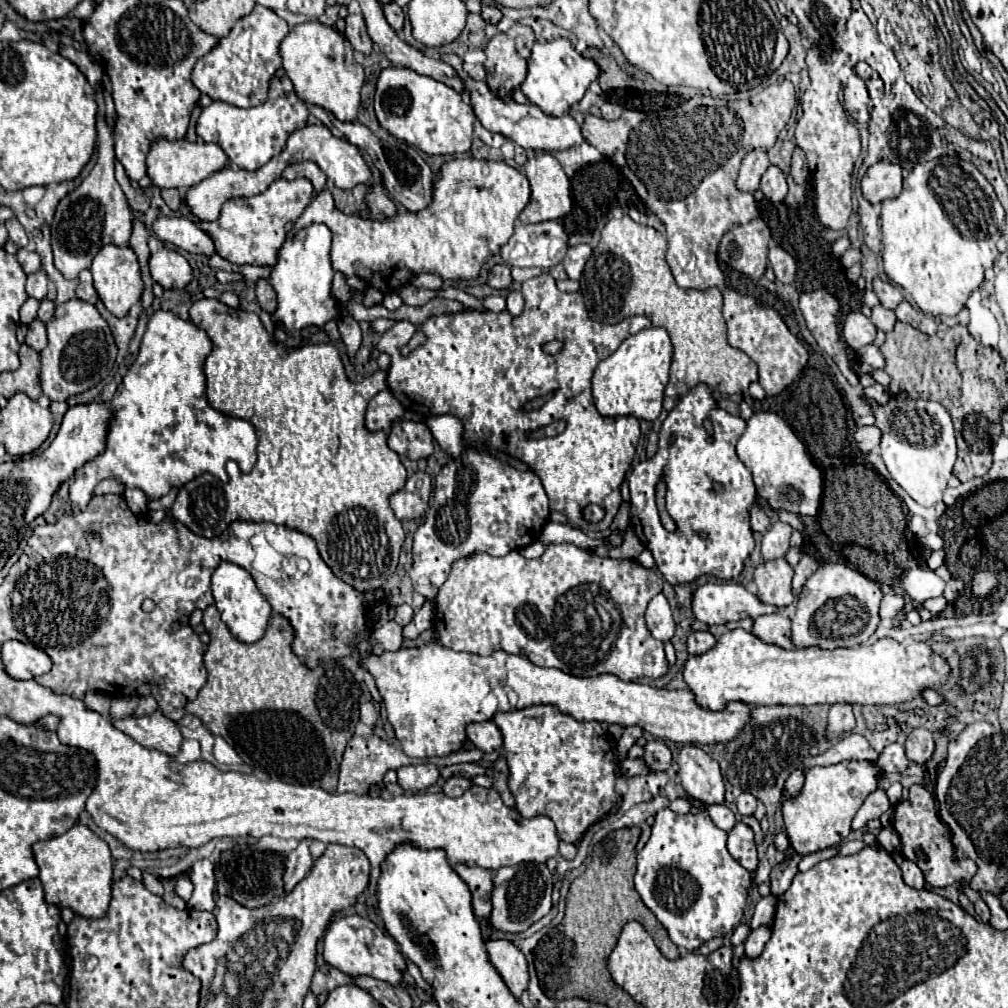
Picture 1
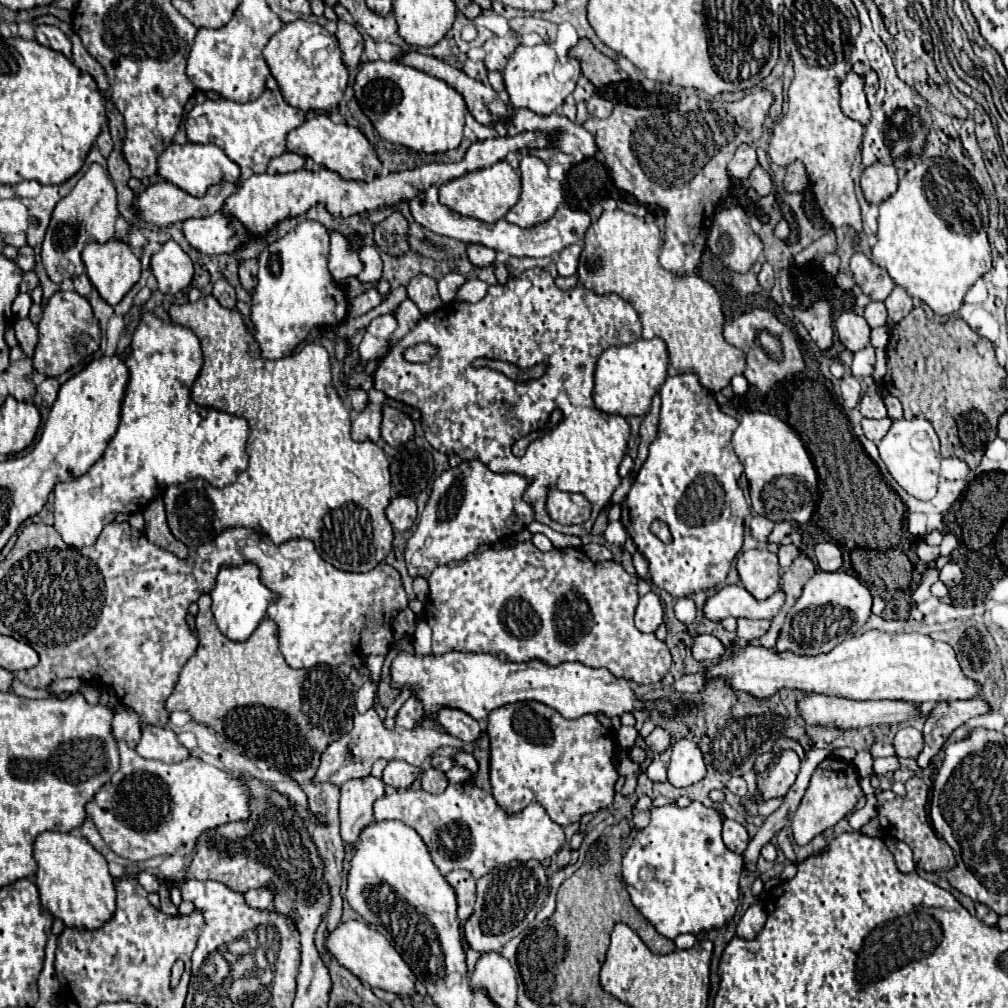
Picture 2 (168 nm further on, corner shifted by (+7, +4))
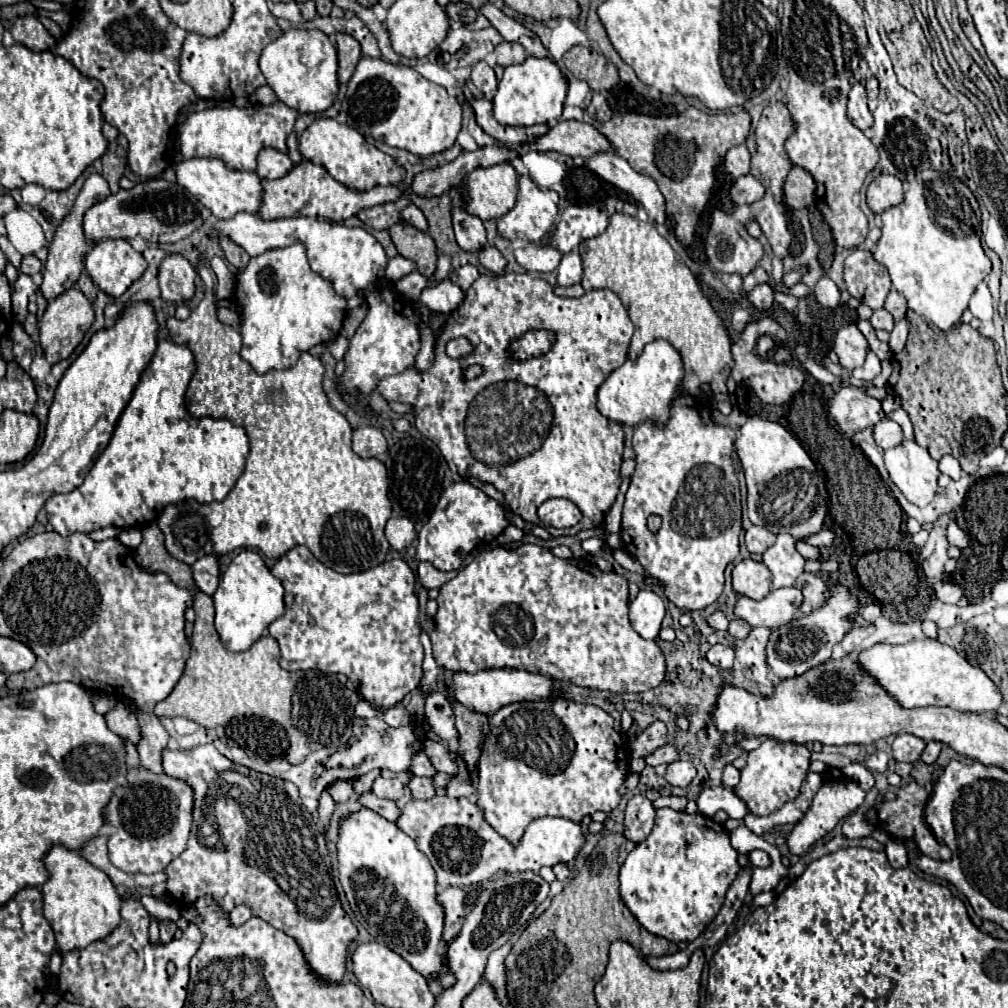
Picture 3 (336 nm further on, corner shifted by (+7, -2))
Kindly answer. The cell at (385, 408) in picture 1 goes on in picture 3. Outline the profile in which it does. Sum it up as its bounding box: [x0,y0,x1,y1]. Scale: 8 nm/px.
[352,427,388,459]

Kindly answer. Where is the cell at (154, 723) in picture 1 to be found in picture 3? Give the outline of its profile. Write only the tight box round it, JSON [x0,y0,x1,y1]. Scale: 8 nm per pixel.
[162,745,358,983]

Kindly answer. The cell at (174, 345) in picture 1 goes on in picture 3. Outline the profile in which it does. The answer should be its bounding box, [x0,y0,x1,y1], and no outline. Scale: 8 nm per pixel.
[44,341,248,537]

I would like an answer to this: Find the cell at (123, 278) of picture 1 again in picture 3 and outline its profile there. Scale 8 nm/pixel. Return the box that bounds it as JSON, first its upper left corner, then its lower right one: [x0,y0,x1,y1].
[84,239,146,297]

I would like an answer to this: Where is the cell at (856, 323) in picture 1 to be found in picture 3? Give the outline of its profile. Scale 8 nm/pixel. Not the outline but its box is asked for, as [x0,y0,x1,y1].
[834,325,870,371]

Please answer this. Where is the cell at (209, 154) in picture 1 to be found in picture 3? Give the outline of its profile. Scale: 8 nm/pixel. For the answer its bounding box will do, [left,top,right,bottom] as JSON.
[174,159,262,219]

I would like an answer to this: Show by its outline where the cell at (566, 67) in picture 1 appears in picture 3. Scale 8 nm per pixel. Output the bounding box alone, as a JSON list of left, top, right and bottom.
[492,57,566,127]

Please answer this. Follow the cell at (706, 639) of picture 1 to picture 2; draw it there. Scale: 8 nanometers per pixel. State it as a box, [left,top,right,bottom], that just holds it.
[692,635,726,661]

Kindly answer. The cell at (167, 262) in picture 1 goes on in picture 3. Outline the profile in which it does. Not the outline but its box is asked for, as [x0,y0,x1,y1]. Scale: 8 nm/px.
[160,255,196,305]

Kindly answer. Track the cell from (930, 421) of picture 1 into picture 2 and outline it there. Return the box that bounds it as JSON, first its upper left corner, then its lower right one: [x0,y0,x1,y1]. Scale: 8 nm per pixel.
[878,415,940,501]

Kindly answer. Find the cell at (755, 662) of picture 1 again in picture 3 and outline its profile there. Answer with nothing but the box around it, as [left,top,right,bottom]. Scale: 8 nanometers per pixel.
[858,639,1002,715]

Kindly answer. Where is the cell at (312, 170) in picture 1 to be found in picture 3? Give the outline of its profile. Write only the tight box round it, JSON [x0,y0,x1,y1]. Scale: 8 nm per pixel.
[256,147,294,179]

